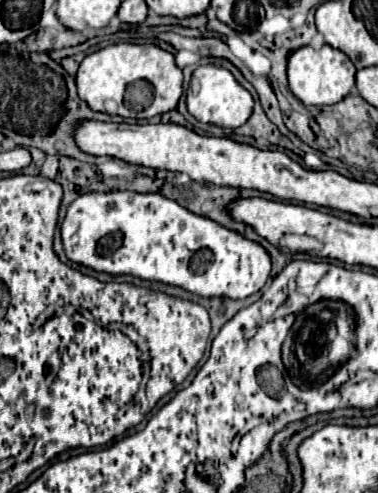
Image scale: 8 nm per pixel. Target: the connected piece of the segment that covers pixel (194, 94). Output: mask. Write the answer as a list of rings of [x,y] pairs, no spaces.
[[[217,64],[199,66],[191,74],[191,82],[187,88],[187,110],[201,122],[217,124],[223,128],[237,128],[247,122],[253,112],[253,96],[235,80],[235,76]]]

